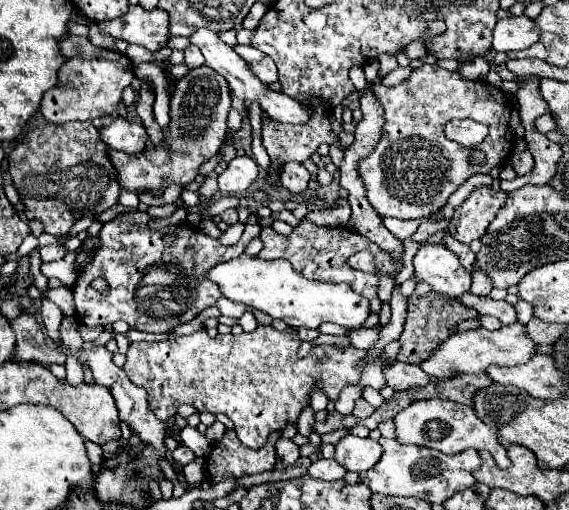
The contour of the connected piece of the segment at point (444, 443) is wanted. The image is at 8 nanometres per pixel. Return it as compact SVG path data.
M418 400L418 402L410 404L406 410L402 410L398 416L394 416L394 424L396 424L398 442L434 448L444 454L458 454L466 448L488 450L494 456L498 468L510 466L508 452L498 442L498 428L484 424L476 416L472 406L464 406L460 402L450 402L450 400Z

